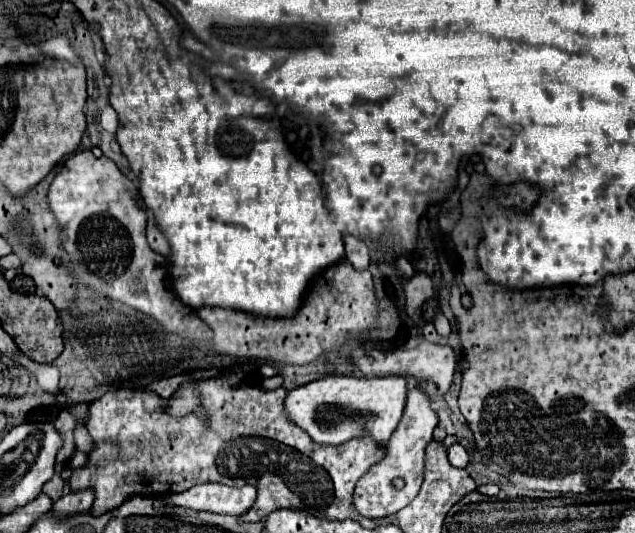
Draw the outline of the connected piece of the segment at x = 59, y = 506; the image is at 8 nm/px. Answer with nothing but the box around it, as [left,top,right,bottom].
[52,490,94,514]

